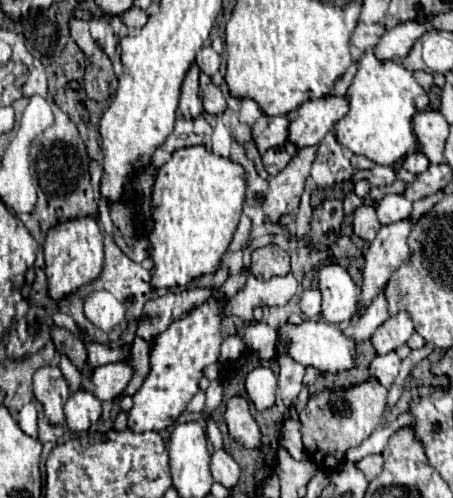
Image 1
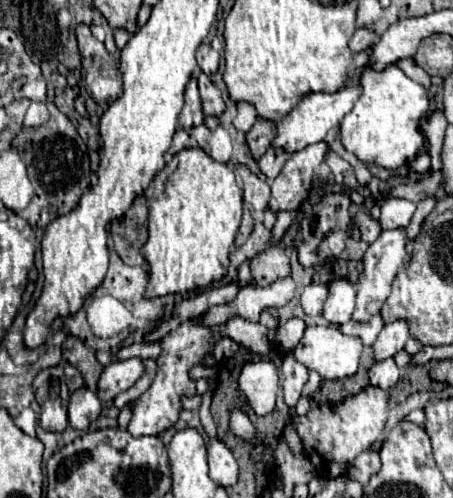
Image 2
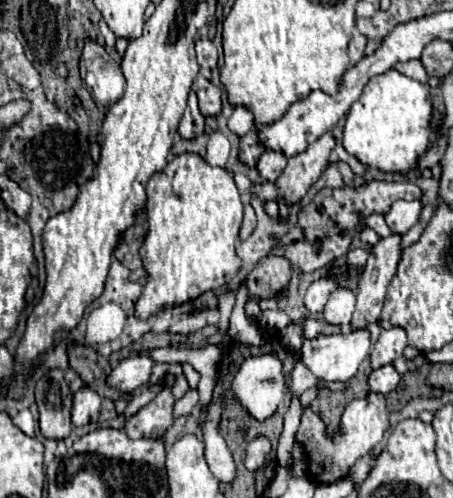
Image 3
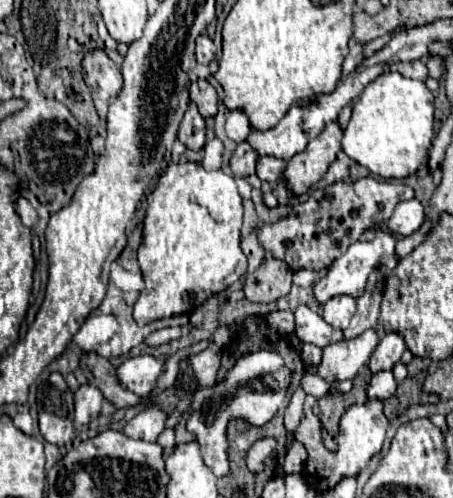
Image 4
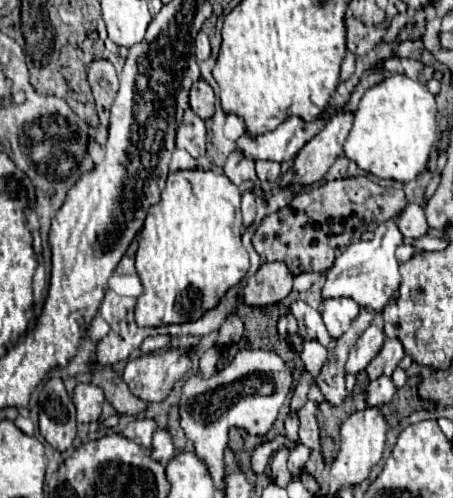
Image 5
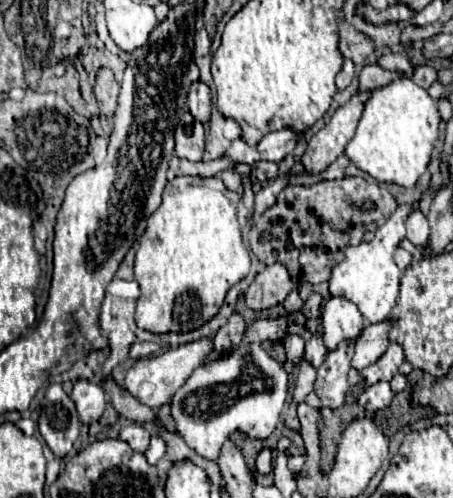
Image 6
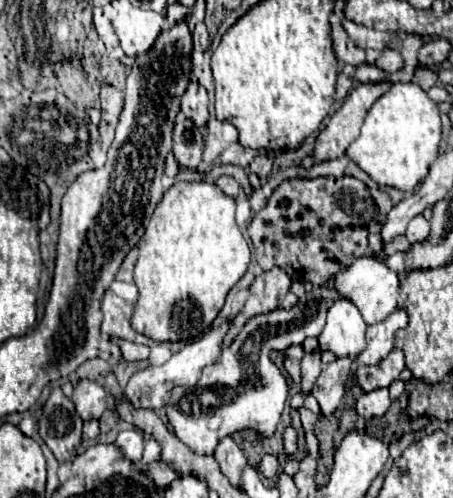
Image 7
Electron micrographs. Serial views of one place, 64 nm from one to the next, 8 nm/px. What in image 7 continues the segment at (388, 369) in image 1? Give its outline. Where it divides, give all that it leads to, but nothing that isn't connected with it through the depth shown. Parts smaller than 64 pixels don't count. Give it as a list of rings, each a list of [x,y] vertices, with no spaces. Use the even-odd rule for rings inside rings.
[[[380,388],[368,394],[362,394],[356,402],[356,412],[360,418],[368,420],[368,418],[380,418],[386,414],[390,406],[390,398],[388,398],[388,388]]]

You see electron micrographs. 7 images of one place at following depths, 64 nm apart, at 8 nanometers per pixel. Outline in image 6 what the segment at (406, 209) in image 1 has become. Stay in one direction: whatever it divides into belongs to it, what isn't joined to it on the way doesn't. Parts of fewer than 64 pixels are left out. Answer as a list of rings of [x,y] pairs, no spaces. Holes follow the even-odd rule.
[[[414,210],[406,220],[406,238],[412,244],[422,246],[422,244],[426,244],[428,236],[430,236],[430,224],[428,224],[426,216],[420,210]]]

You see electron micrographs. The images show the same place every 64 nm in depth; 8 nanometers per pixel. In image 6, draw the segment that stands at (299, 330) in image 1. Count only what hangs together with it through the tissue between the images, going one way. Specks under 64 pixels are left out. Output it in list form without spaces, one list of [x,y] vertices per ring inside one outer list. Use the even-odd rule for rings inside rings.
[[[384,320],[380,324],[370,324],[364,328],[356,342],[356,352],[352,358],[352,366],[356,370],[366,368],[368,364],[374,364],[386,350],[388,350],[388,332],[392,328],[394,320]]]

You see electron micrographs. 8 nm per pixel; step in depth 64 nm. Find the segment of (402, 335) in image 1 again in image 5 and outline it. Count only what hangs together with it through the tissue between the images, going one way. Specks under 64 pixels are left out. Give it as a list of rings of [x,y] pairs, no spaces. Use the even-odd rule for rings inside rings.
[[[386,340],[380,354],[366,366],[368,378],[376,380],[380,376],[392,376],[402,358],[404,358],[404,348],[400,340]]]

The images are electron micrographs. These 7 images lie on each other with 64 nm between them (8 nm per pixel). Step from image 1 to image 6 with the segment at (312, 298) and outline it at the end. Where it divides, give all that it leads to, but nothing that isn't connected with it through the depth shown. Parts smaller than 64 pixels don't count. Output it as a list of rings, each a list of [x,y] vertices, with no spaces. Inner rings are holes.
[[[400,204],[392,212],[392,216],[386,220],[386,224],[376,230],[376,238],[372,242],[362,242],[360,246],[350,246],[346,250],[346,260],[332,270],[330,294],[342,296],[342,298],[354,302],[368,324],[388,320],[390,312],[396,304],[398,286],[400,286],[400,270],[394,264],[392,254],[406,234],[404,226],[406,226],[408,212],[412,212],[412,208],[418,208],[418,204]]]

